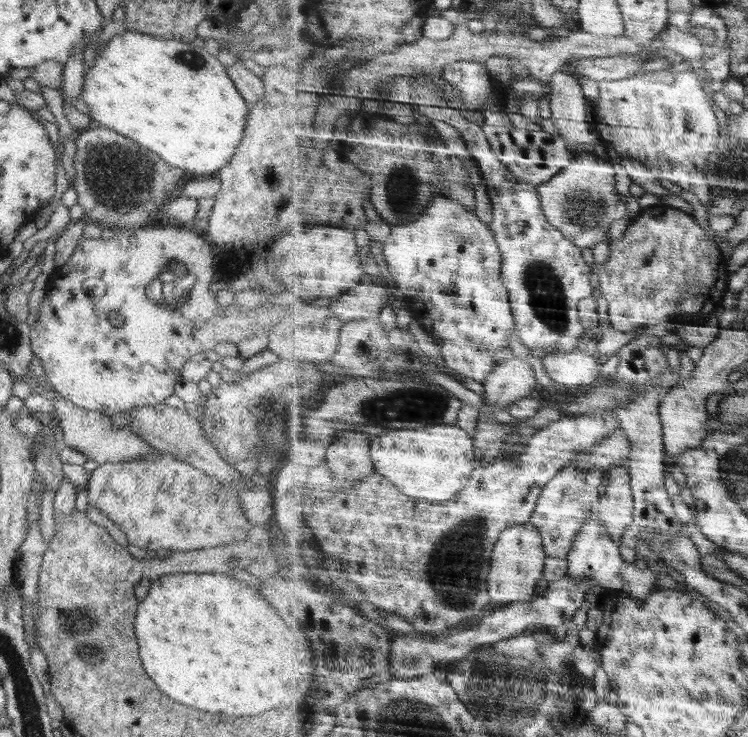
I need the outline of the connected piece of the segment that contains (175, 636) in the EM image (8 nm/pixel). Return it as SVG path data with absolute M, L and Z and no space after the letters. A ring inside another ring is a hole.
M226 574L162 575L151 582L148 596L138 603L135 617L140 658L146 673L172 700L204 712L258 716L282 706L304 706L314 692L318 660L304 628L288 626L270 602L244 582Z

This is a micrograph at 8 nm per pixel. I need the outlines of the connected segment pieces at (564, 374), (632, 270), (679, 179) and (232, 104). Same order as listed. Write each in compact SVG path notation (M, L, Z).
M582 348L571 353L550 353L542 358L546 373L560 388L572 390L585 386L600 378L604 359L596 359Z
M660 202L657 205L642 210L639 217L627 228L622 239L614 240L610 243L612 246L612 257L610 257L608 263L598 267L598 275L603 292L602 296L609 300L610 323L612 323L612 327L622 332L639 332L647 325L662 324L662 322L668 322L683 316L692 316L693 314L699 313L712 315L725 306L725 298L729 292L728 285L730 284L732 276L728 257L722 252L721 247L712 240L712 236L709 236L708 232L698 222L696 224L693 222L689 214L675 210L668 206L668 204L666 205Z
M697 67L694 71L690 72L680 72L678 74L674 74L670 69L664 69L659 72L650 72L650 73L641 73L631 78L626 78L625 80L602 80L598 83L598 87L600 89L600 98L599 102L594 106L595 108L595 120L593 122L593 127L595 128L596 133L598 134L600 141L606 145L613 147L617 154L621 157L630 158L632 160L639 160L646 167L650 168L653 171L653 174L658 176L660 180L668 180L672 183L678 184L682 189L688 190L691 193L694 193L698 196L702 205L708 207L712 210L712 205L710 203L710 196L712 194L711 185L706 180L706 172L708 166L708 159L714 153L718 152L717 148L719 147L719 142L721 139L720 135L720 122L718 122L718 116L716 116L716 112L714 112L714 104L712 104L712 100L709 97L709 90L706 87L707 81L703 79L700 82L700 69Z
M128 31L123 34L116 34L112 40L108 41L102 49L101 54L97 54L94 65L85 68L85 84L80 99L86 102L90 107L90 119L98 122L101 127L110 128L122 136L126 136L139 146L146 148L149 152L160 156L161 160L170 164L170 166L180 168L187 173L188 177L197 178L199 180L216 176L220 168L224 168L226 164L232 161L235 156L236 146L240 144L240 140L244 138L244 130L246 130L246 118L248 117L249 106L244 101L240 92L236 89L230 76L222 65L222 62L216 56L208 53L203 45L194 43L185 43L176 39L160 38L160 36L150 36L142 34L138 31Z

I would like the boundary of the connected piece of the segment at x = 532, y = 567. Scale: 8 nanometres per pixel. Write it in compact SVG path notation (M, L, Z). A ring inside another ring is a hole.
M532 521L526 522L526 524L516 524L516 526L512 526L503 532L499 542L496 543L491 575L488 577L492 605L498 604L498 606L506 607L506 605L512 605L513 603L524 603L538 598L538 594L541 591L538 584L540 584L540 580L545 578L547 561L549 560L545 548L544 538Z

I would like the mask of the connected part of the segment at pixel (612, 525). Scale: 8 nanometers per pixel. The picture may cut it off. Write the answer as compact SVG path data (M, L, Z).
M630 462L612 467L607 473L609 485L598 504L598 515L606 523L612 539L622 544L622 534L629 528L635 528L635 494Z

